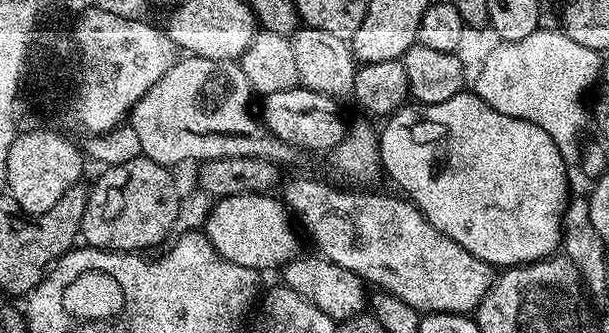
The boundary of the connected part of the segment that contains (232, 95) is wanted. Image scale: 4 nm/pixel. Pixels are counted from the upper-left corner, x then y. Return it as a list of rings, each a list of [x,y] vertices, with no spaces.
[[[187,54],[176,59],[175,65],[165,74],[165,78],[149,86],[146,94],[132,106],[129,125],[137,132],[143,155],[164,166],[176,166],[175,164],[183,164],[186,160],[202,162],[213,158],[238,156],[265,158],[280,166],[293,163],[297,156],[296,149],[268,132],[267,125],[257,119],[256,113],[255,116],[251,113],[251,99],[253,93],[249,78],[245,78],[245,70],[241,70],[236,61]]]

